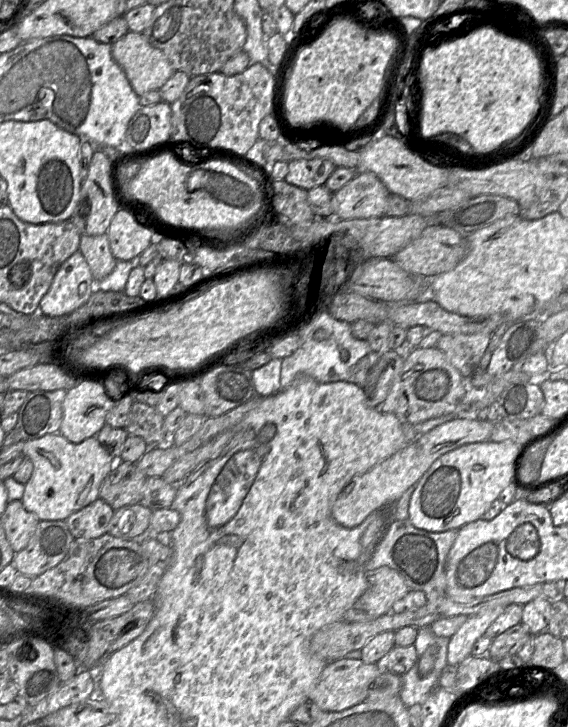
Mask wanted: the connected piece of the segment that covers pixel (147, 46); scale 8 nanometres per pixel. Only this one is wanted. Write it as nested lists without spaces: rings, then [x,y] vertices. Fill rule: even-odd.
[[[129,31],[112,45],[112,56],[126,73],[138,96],[160,90],[177,71],[173,61],[161,49],[153,46],[144,33]]]

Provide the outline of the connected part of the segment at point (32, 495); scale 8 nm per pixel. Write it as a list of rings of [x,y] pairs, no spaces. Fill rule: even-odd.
[[[60,433],[46,434],[26,441],[22,455],[33,463],[33,472],[25,485],[21,502],[40,521],[66,520],[72,513],[99,498],[100,486],[116,460],[96,436],[73,443]]]

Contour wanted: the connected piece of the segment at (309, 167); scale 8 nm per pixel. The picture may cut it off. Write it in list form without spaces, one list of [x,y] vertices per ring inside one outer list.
[[[320,158],[292,160],[288,165],[284,180],[305,190],[324,185],[337,168],[330,160]]]

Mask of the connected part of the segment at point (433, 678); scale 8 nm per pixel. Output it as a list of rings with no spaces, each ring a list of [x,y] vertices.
[[[430,627],[418,628],[413,644],[418,659],[409,671],[401,675],[399,696],[407,707],[423,704],[428,697],[425,692],[438,688],[441,673],[448,664],[449,641],[450,638],[436,637]]]

